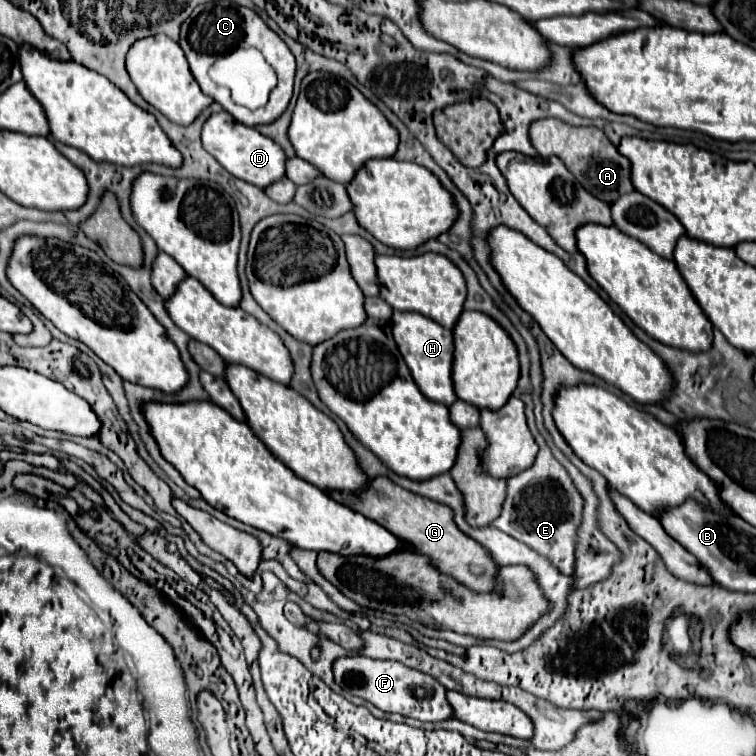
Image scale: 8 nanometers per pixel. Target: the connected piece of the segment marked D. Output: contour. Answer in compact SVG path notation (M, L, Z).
M229 112L213 114L203 126L201 140L203 140L203 148L211 156L215 156L217 162L227 172L231 172L235 178L241 178L241 180L251 182L259 188L265 188L265 186L269 186L285 176L287 156L285 156L283 148L277 142L273 142L271 138L257 132L255 128L237 122Z

